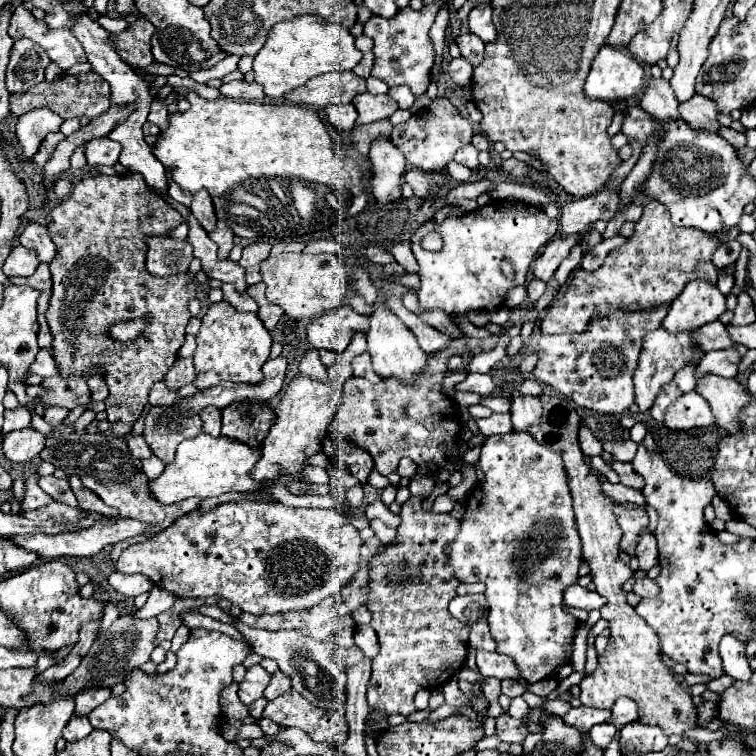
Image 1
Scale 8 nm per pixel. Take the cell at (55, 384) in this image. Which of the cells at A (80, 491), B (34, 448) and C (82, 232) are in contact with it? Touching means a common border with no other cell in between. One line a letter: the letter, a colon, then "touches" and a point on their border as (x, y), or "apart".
A: apart
B: apart
C: touches (71, 377)

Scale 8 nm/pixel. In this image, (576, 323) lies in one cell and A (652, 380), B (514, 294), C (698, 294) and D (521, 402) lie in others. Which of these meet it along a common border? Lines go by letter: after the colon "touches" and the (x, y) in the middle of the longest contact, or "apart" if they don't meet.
A: apart
B: apart
C: touches (688, 283)
D: apart

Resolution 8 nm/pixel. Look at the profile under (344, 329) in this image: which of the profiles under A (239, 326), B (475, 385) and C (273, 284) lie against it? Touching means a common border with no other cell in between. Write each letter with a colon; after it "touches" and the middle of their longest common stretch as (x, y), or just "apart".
A: apart
B: apart
C: touches (320, 315)

